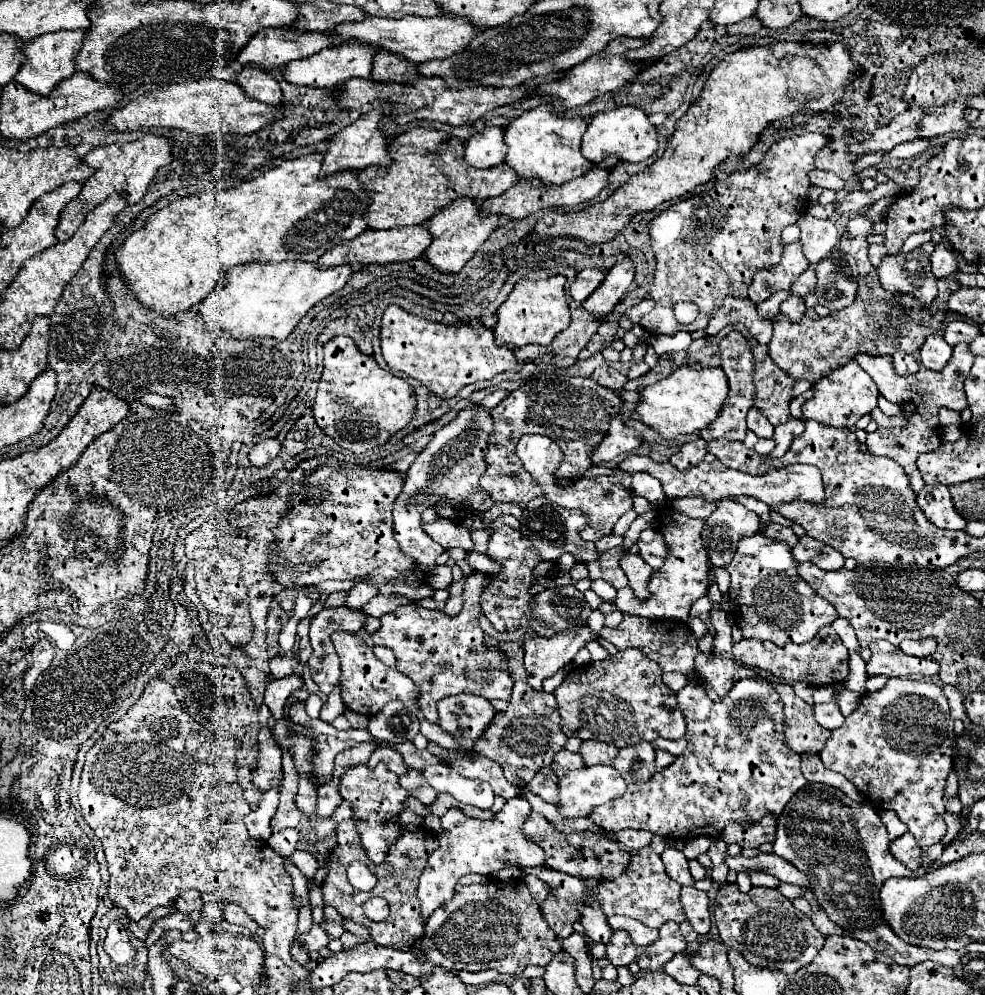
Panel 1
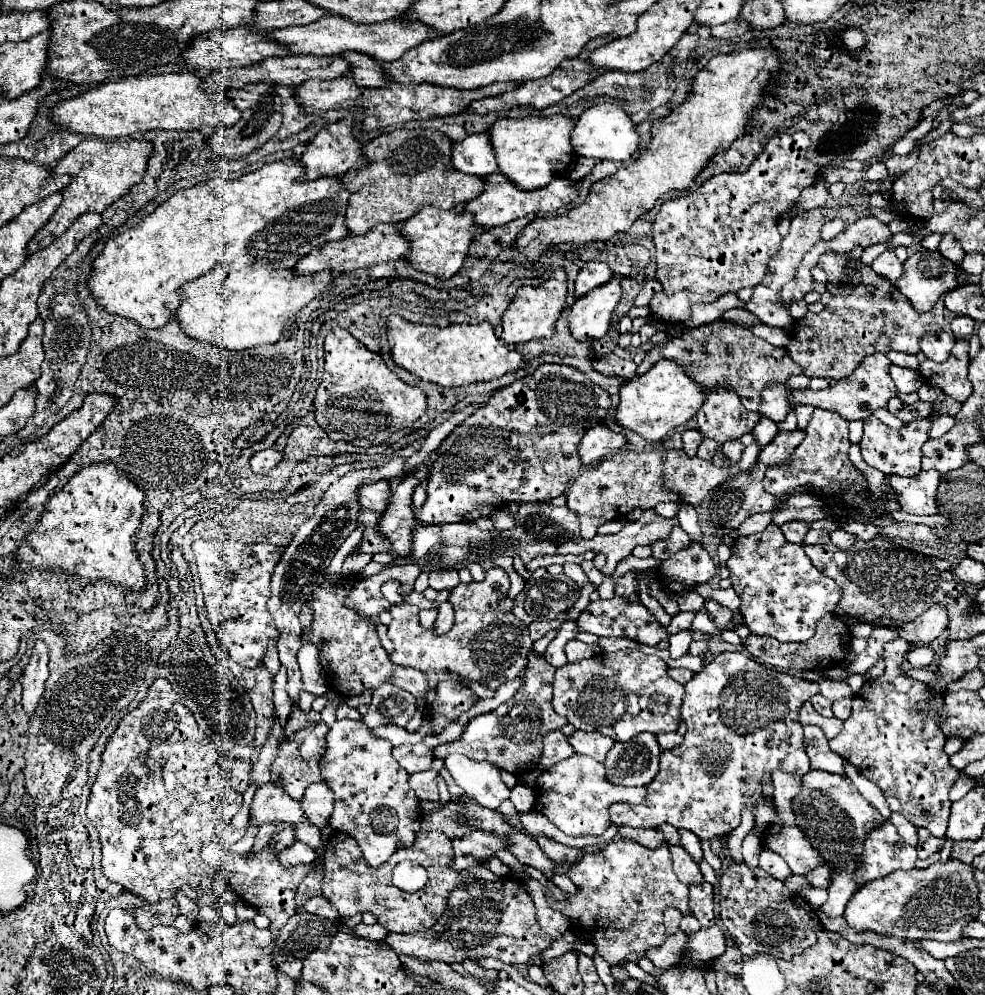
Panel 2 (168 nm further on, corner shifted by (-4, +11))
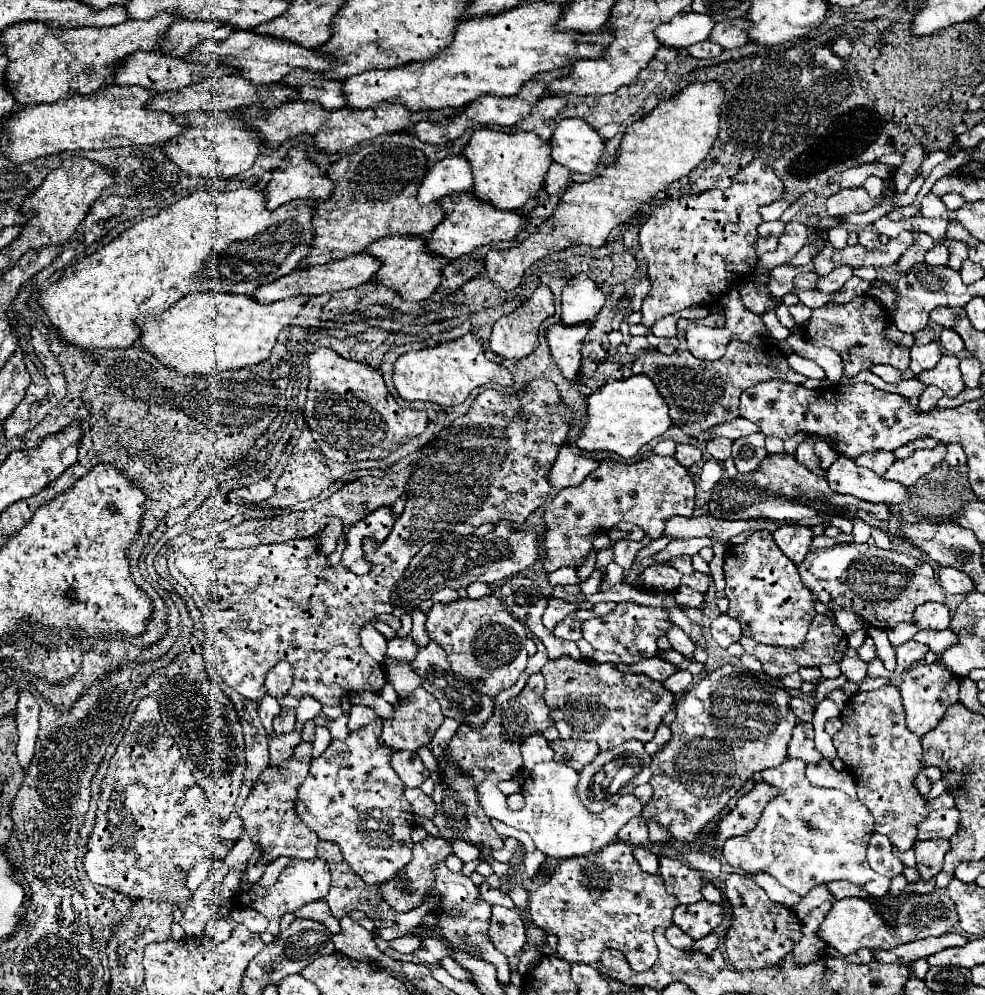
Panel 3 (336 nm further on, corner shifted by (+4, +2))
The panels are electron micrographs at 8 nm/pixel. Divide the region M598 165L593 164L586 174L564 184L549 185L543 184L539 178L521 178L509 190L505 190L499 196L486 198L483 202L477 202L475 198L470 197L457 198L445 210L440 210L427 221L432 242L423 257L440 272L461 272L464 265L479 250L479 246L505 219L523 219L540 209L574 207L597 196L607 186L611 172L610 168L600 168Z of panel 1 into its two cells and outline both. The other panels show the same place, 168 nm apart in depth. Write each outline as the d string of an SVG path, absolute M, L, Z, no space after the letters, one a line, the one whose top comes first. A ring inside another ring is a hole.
M593 164L586 174L573 178L564 184L543 184L539 178L521 178L509 190L505 190L499 196L486 198L480 202L481 217L488 217L492 214L499 214L504 219L523 219L525 216L536 213L540 209L556 210L560 207L574 207L593 199L597 194L607 186L610 177L610 168L600 168L599 164Z
M457 198L445 210L440 210L427 221L426 225L432 235L432 242L423 257L440 272L461 272L464 265L479 250L479 246L496 228L499 228L504 220L504 217L499 214L481 217L480 202L477 202L475 198Z

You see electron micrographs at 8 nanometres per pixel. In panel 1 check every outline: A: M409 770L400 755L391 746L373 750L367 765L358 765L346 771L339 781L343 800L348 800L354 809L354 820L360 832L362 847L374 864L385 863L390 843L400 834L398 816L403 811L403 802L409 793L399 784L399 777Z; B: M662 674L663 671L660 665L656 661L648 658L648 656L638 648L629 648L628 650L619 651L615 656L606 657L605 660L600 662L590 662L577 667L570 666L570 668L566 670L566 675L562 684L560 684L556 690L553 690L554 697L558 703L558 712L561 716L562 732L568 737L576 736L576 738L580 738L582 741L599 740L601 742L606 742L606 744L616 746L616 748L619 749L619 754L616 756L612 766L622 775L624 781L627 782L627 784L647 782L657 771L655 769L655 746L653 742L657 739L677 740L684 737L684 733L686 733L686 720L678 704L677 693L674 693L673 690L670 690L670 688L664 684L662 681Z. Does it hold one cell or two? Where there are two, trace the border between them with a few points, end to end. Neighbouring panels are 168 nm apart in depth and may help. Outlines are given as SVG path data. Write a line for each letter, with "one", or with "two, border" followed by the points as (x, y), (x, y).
A: two, border (367, 765), (372, 768), (382, 764), (398, 777)
B: two, border (652, 743), (645, 740), (636, 744), (625, 745), (619, 749)

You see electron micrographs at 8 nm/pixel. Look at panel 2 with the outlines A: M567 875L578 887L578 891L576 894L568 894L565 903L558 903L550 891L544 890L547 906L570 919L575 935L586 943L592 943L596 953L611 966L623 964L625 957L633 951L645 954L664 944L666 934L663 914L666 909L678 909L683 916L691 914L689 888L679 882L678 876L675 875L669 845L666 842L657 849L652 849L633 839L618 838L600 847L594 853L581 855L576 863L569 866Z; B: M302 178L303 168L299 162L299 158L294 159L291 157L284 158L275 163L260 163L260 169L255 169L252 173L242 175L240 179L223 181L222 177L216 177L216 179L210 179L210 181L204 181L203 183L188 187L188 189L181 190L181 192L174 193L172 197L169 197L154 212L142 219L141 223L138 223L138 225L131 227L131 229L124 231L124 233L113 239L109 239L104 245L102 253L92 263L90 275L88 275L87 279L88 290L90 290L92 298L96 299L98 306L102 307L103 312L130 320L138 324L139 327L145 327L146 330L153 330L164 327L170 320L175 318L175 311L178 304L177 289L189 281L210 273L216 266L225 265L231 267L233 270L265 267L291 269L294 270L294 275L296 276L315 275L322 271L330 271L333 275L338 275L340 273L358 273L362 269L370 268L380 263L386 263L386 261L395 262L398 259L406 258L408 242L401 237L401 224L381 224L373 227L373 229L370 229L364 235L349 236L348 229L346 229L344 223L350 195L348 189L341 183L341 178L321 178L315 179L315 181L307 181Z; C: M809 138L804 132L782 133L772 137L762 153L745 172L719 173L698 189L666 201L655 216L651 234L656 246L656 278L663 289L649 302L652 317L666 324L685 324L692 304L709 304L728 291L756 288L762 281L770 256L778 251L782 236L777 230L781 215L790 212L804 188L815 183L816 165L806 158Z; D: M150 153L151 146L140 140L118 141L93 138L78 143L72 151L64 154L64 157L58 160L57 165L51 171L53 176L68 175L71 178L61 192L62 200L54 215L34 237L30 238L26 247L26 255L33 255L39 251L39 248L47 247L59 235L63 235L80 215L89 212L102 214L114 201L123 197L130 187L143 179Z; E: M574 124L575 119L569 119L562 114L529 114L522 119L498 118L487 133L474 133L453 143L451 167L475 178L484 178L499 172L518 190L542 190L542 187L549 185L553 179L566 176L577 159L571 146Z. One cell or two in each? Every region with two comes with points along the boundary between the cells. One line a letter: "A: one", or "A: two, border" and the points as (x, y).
A: one
B: two, border (348, 236), (316, 246), (302, 256), (293, 265), (293, 269)
C: one
D: one
E: two, border (487, 133), (494, 161), (499, 171)

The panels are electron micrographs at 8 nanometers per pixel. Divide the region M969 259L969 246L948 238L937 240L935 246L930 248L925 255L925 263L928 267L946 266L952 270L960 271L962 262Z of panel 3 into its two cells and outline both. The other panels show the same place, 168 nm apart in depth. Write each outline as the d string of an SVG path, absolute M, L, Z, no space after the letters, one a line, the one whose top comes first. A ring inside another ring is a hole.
M942 238L936 241L939 244L946 245L949 250L949 262L948 267L952 270L960 271L962 262L969 259L969 246L966 243L962 243L948 238Z
M935 243L935 246L930 248L925 255L925 263L928 267L946 266L949 262L949 250L946 245Z

